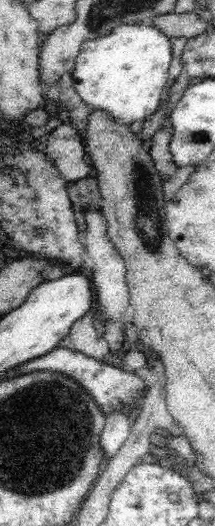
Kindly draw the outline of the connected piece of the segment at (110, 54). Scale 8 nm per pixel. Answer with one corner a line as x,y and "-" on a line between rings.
137,23
122,25
114,29
108,36
85,41
81,45
76,63
72,69
72,80
77,94
87,106
95,112
105,112
110,120
118,124
129,125
145,120
149,114
157,110
163,98
163,90
169,82
169,66
173,60
173,44
171,39
153,24

